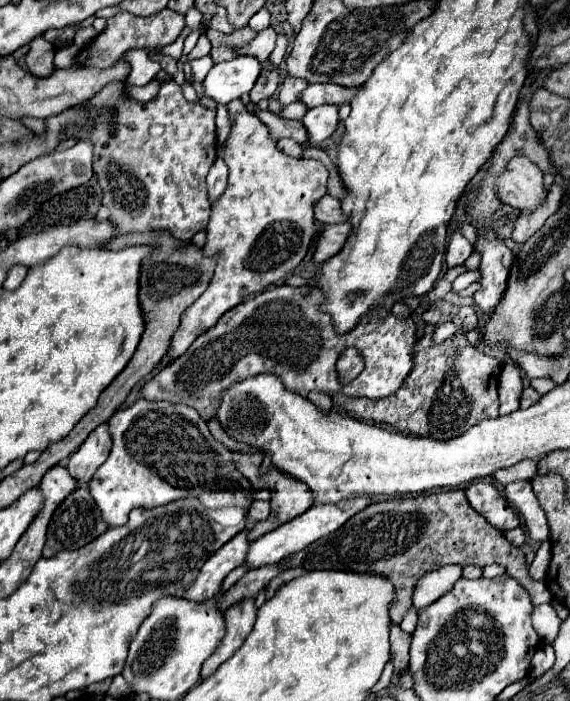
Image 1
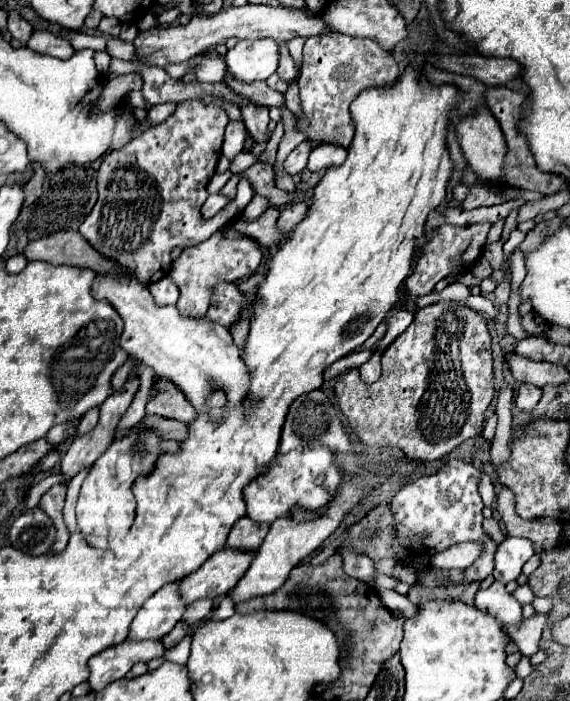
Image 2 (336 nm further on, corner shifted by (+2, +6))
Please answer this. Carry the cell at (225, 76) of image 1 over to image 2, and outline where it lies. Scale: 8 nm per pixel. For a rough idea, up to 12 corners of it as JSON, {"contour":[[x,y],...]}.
{"contour":[[242,40],[224,56],[242,80],[266,80],[278,68],[276,40]]}

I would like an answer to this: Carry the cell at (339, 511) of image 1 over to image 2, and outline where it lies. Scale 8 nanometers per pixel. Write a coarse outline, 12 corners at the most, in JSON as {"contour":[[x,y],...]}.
{"contour":[[230,548],[210,556],[180,582],[184,604],[222,598],[254,554]]}

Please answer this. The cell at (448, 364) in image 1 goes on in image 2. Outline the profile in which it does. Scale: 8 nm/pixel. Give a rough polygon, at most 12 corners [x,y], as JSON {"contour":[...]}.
{"contour":[[436,302],[334,396],[356,438],[444,458],[494,396],[486,320]]}

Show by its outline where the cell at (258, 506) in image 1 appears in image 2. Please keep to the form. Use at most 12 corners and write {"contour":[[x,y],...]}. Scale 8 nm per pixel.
{"contour":[[326,446],[278,454],[244,488],[258,524],[320,510],[342,470]]}

